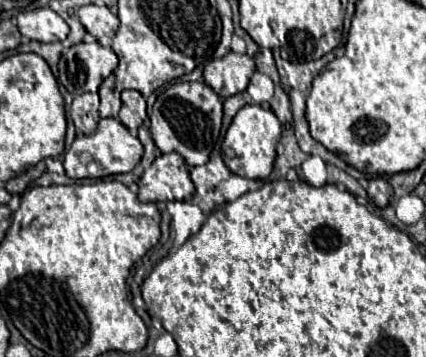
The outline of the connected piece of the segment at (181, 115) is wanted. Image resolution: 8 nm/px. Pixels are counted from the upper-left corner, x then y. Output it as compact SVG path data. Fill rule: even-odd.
M177 82L157 96L151 110L151 134L163 154L177 152L191 166L209 162L209 152L219 140L223 106L219 96L205 82Z

